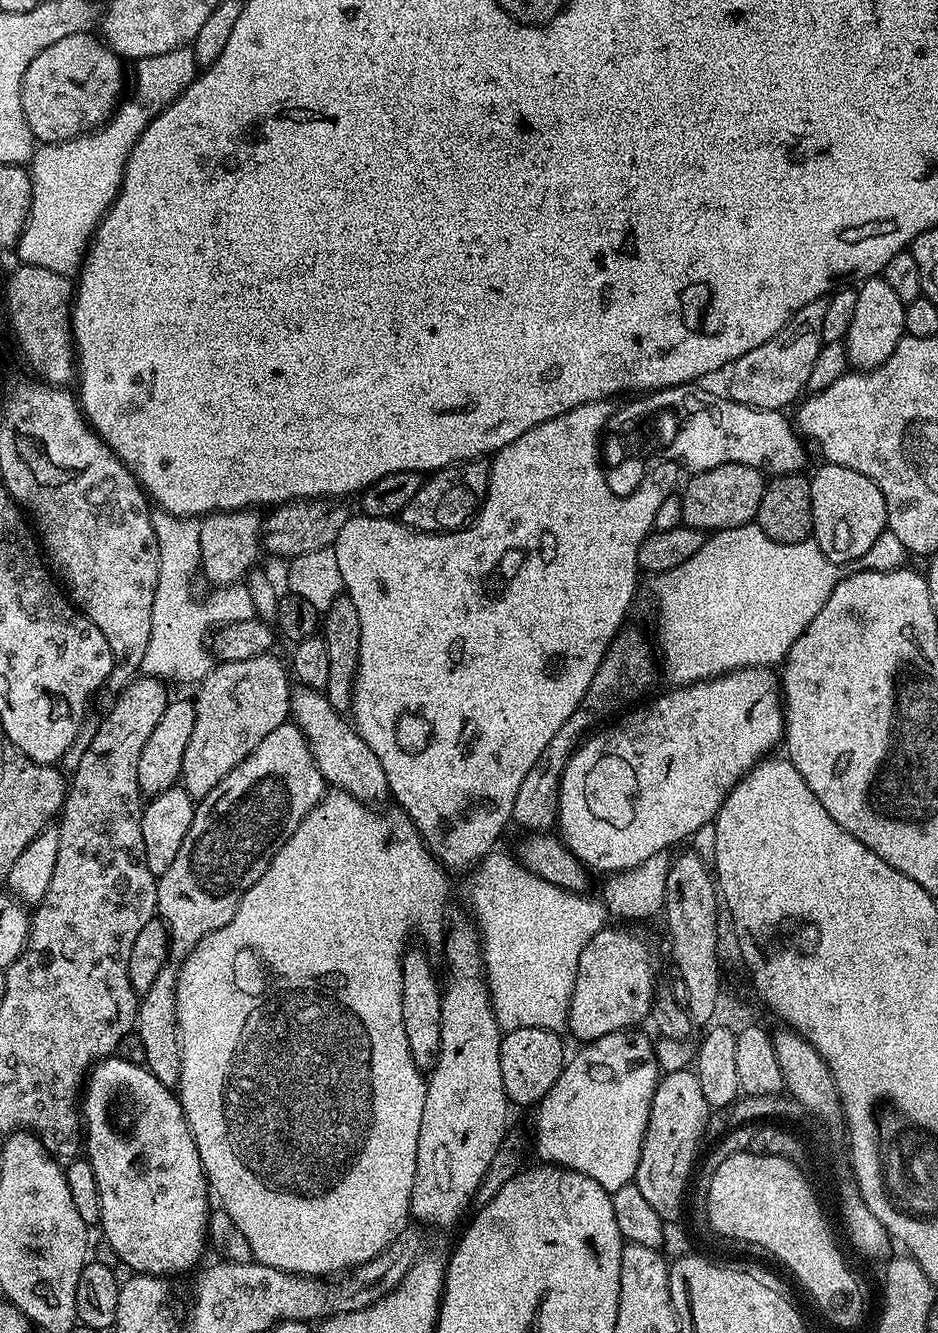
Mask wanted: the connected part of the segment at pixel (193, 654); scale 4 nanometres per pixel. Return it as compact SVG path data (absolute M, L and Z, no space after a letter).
M163 510L152 512L154 534L158 538L158 590L154 590L154 610L150 614L150 642L146 654L142 654L140 672L176 684L199 685L201 680L214 666L214 656L210 651L209 641L204 640L204 632L223 628L225 624L237 624L250 616L248 591L243 583L230 584L227 588L216 588L213 596L208 596L199 604L192 597L192 579L198 576L200 566L200 525L190 516L172 516Z

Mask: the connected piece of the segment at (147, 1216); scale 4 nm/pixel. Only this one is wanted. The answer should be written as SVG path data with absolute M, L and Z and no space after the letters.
M116 1054L99 1061L82 1092L82 1144L98 1182L99 1227L104 1228L107 1247L116 1251L117 1261L133 1273L165 1278L194 1267L206 1250L210 1189L177 1093L158 1082L143 1064L121 1060Z

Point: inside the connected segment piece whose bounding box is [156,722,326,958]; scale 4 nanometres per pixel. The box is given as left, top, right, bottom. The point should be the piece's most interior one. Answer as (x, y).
(238, 827)

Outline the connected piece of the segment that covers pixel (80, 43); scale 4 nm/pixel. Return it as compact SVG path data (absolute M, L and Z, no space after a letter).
M75 32L73 36L62 38L62 42L54 42L54 46L46 46L46 50L42 50L42 54L30 62L20 91L22 110L33 137L40 144L61 144L63 140L73 140L81 132L91 132L93 128L100 127L122 100L120 91L126 88L123 66L121 57L103 39L96 37L95 40L88 32Z

